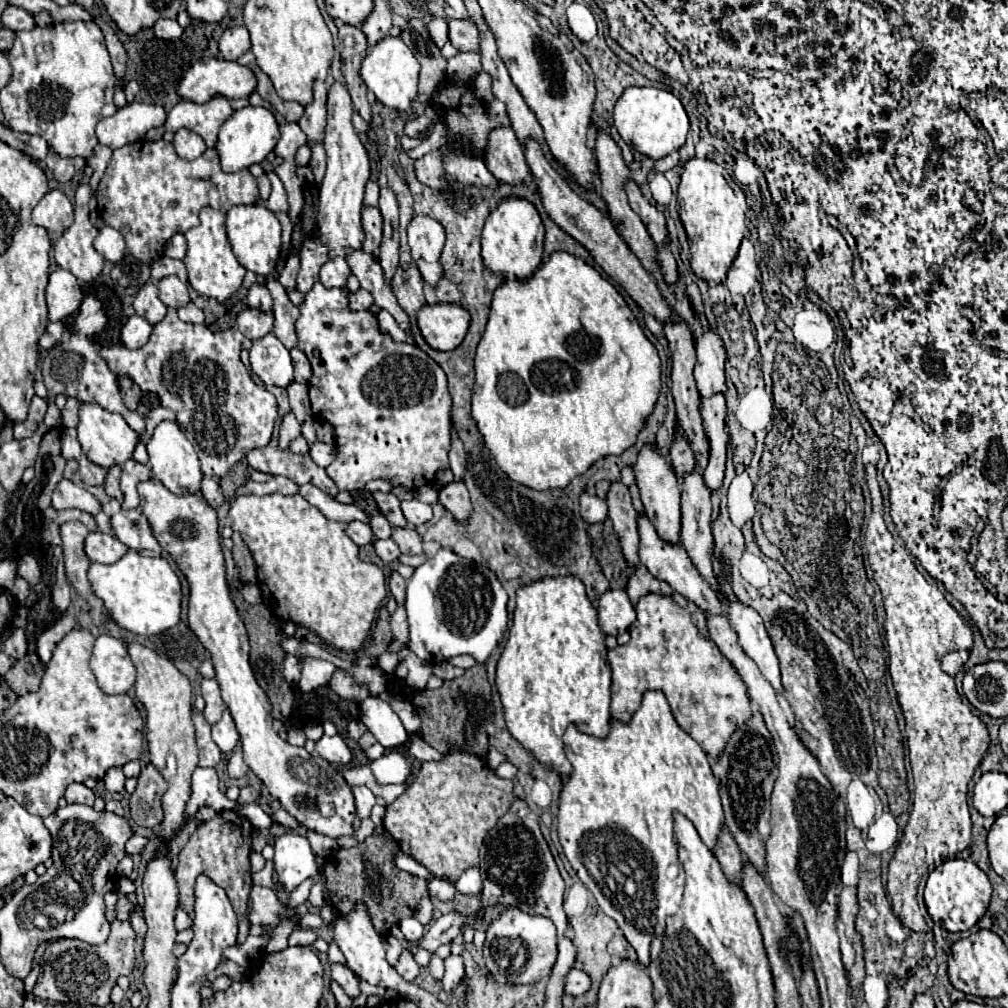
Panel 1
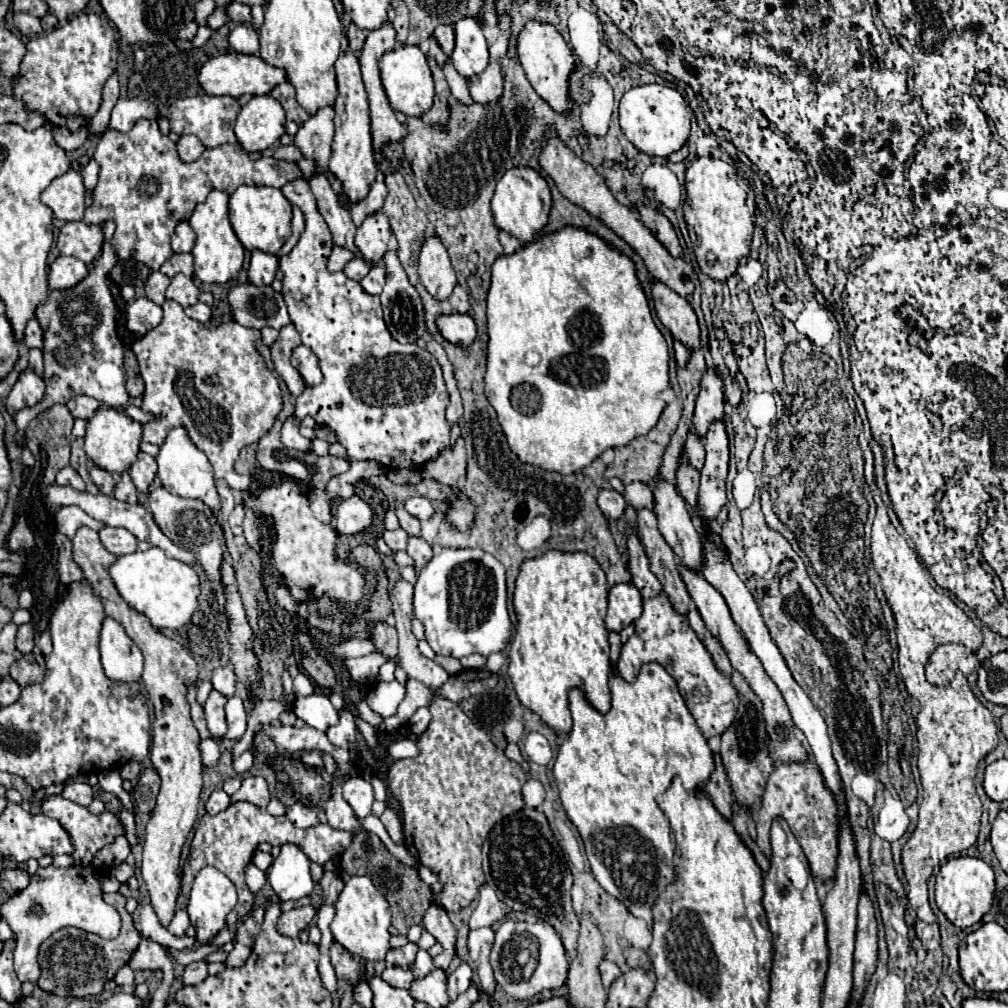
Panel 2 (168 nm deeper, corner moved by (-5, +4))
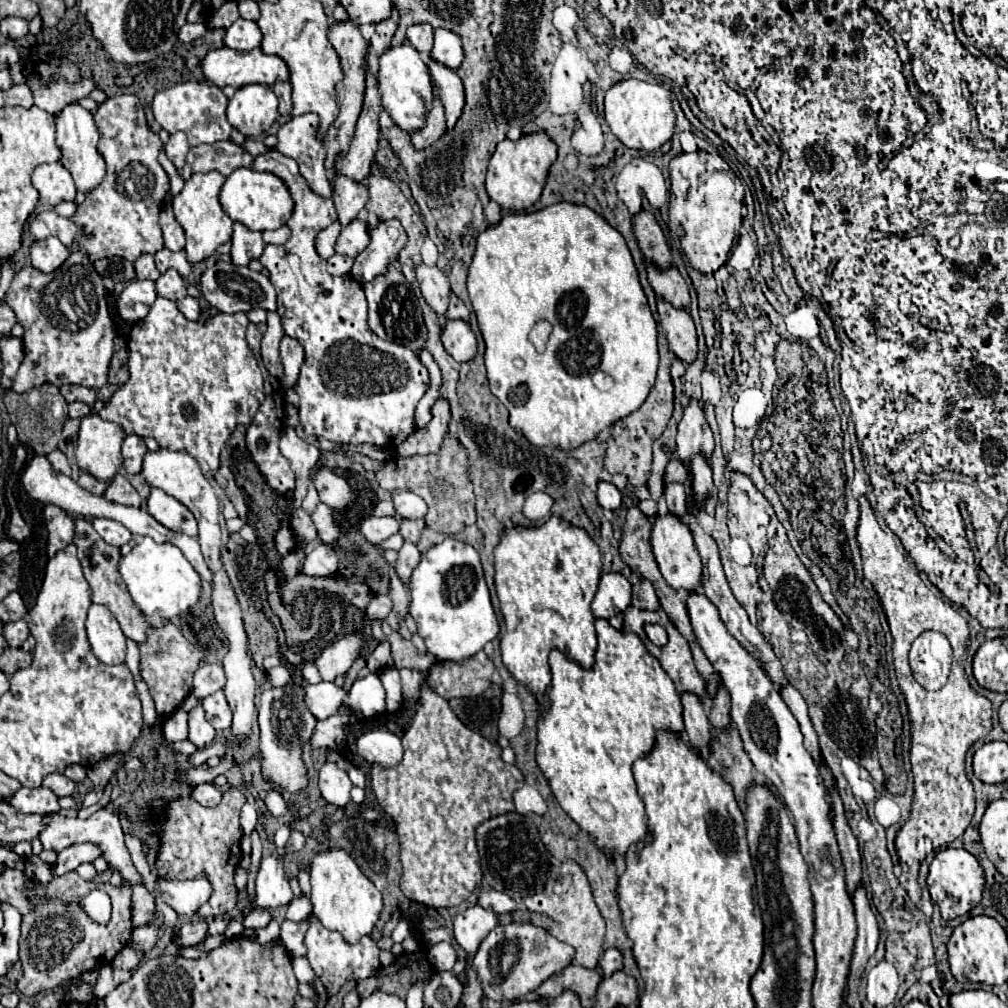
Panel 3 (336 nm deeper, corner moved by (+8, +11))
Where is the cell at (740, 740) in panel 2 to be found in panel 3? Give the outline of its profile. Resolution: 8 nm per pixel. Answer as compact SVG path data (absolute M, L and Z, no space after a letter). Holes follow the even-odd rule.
M717 675L717 683L721 683L721 691L717 691L717 699L713 699L713 707L709 713L709 721L713 727L729 727L731 715L729 715L729 691L725 691L721 675Z

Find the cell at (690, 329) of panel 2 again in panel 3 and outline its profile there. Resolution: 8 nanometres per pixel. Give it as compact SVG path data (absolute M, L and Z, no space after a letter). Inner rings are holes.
M657 297L657 315L667 335L669 349L685 363L695 361L697 333L695 333L695 325L687 309L677 309L671 303L665 303L665 299Z

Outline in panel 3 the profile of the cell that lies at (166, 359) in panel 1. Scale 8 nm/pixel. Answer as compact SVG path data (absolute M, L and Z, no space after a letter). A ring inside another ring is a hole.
M157 297L149 315L137 321L129 333L129 381L113 393L109 405L99 411L107 421L115 421L123 427L125 435L153 437L161 447L171 451L185 451L195 457L203 473L217 473L221 467L219 453L225 441L231 437L237 425L249 427L253 415L265 401L263 375L253 351L247 345L245 329L249 321L245 313L217 313L203 325L185 319L173 301Z

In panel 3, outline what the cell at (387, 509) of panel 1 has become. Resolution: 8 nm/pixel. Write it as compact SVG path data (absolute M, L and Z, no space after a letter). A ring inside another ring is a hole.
M399 517L399 533L407 539L407 541L413 541L413 543L417 543L419 541L419 527L417 527L417 523L415 521L409 521L409 519L401 519Z

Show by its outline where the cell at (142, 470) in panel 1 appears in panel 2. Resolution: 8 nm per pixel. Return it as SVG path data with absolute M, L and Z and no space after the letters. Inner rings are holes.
M140 452L136 464L128 472L130 472L132 482L138 488L138 492L148 492L148 486L152 484L154 476L156 476L156 460L150 454Z

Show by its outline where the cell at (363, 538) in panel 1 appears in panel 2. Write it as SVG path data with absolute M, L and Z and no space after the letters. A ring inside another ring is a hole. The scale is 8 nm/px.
M354 494L354 496L350 496L338 504L336 522L338 522L336 524L338 534L346 534L346 536L358 534L372 524L372 510L362 498L358 498Z

